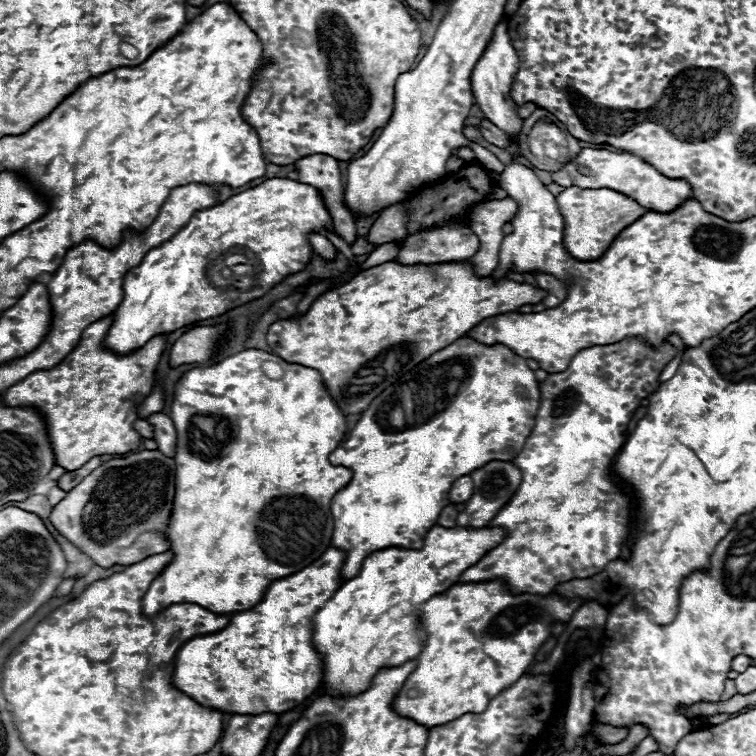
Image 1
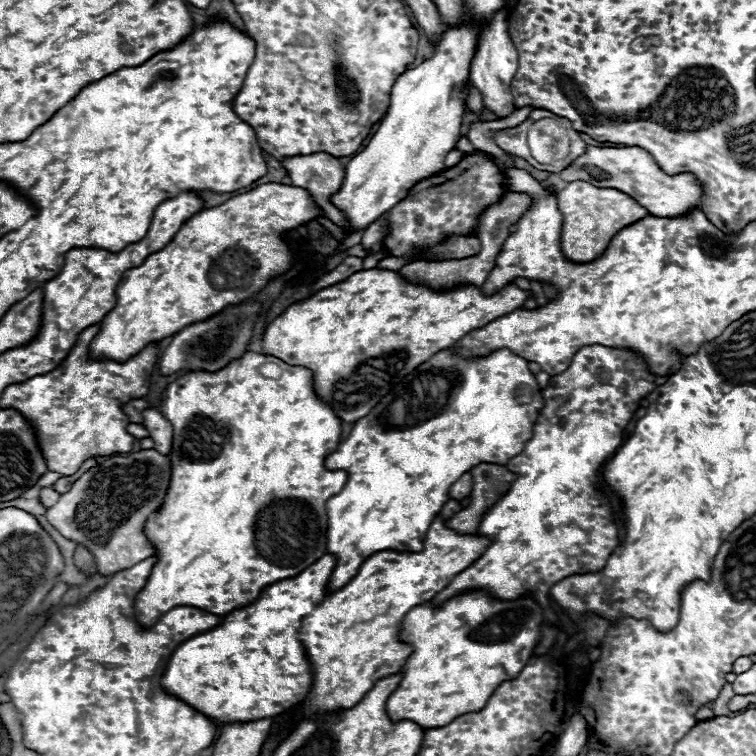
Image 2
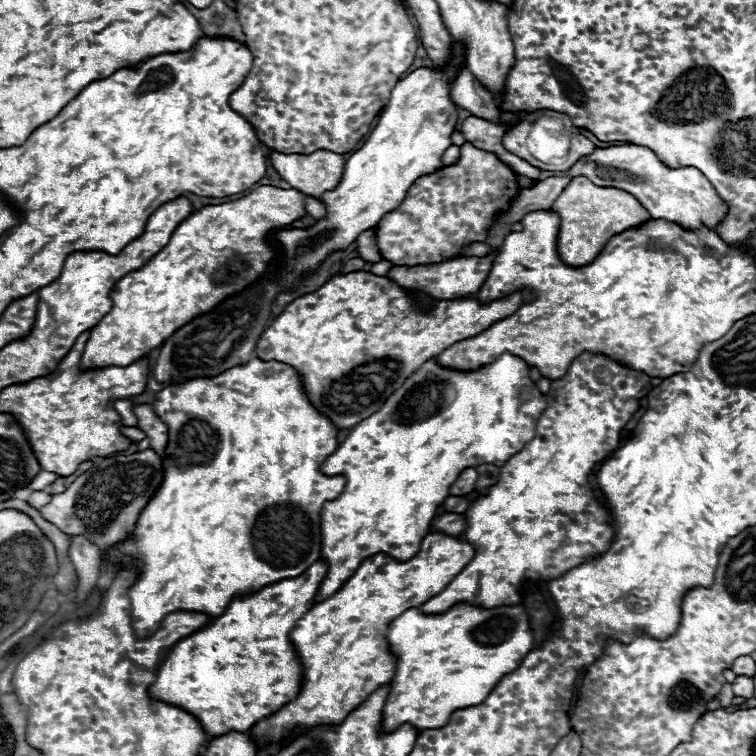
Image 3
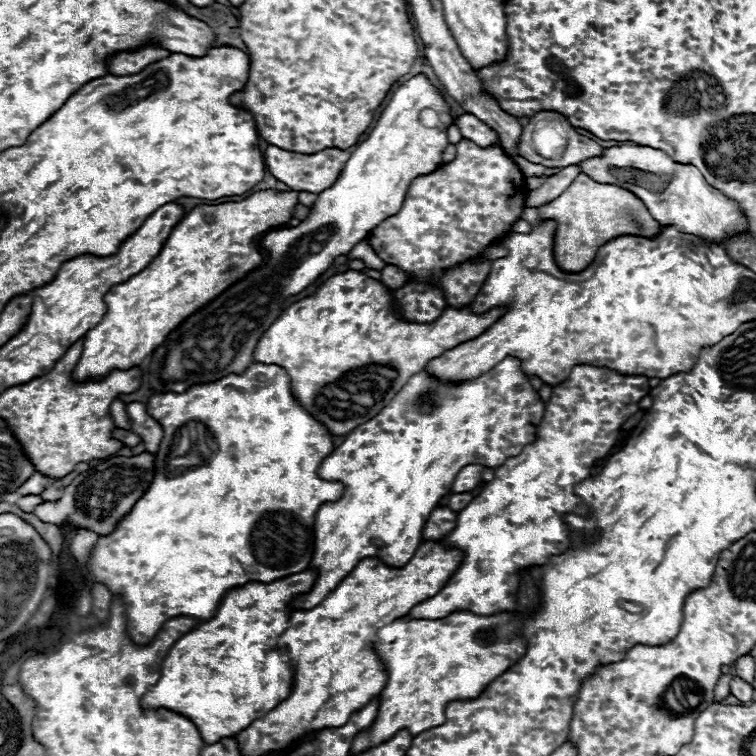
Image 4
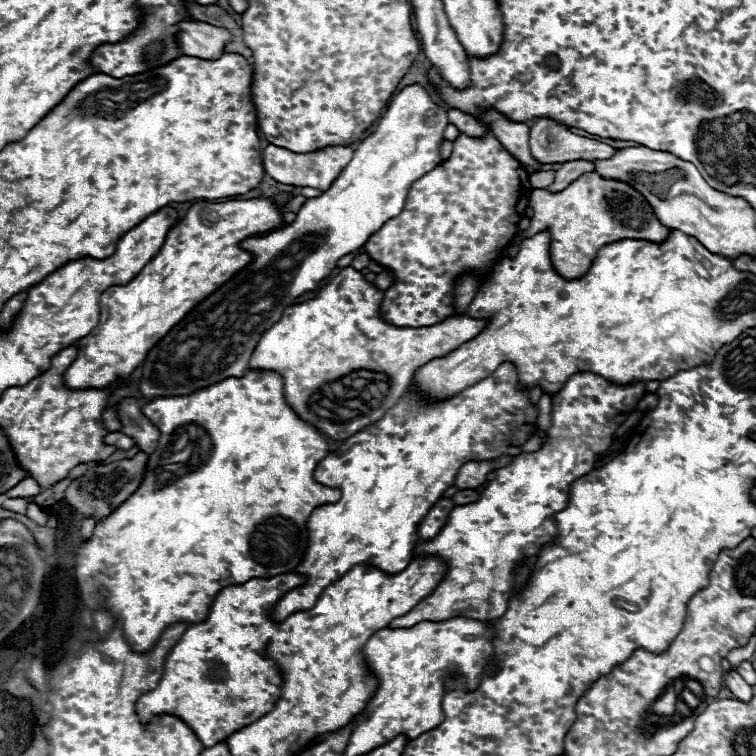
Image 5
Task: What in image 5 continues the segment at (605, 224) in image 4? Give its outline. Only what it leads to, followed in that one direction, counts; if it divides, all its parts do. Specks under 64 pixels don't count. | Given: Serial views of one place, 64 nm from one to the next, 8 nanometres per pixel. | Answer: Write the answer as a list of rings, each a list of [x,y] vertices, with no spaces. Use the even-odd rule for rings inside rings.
[[[596,172],[580,176],[562,192],[550,192],[546,188],[532,190],[528,206],[534,210],[534,216],[530,218],[530,226],[522,230],[518,236],[530,238],[542,230],[548,230],[552,240],[550,262],[564,280],[582,278],[592,266],[594,254],[606,244],[626,238],[660,244],[670,234],[670,230],[664,224],[660,224],[660,220],[652,212],[652,206],[648,204],[648,200],[644,200],[644,196],[640,196],[628,184],[618,180],[604,180]]]

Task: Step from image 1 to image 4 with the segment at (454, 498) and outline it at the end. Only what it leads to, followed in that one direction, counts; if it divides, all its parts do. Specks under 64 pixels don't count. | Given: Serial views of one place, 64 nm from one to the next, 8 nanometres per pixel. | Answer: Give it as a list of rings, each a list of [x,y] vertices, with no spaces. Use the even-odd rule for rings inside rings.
[[[482,464],[464,466],[452,484],[452,492],[470,492],[470,490],[478,488],[482,482],[482,470],[484,470]]]

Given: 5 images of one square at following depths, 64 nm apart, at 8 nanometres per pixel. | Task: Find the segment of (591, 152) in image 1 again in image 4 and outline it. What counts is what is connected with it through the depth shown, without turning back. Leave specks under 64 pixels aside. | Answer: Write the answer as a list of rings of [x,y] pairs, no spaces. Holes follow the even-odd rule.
[[[636,144],[614,146],[608,148],[604,156],[584,160],[582,172],[594,180],[600,180],[602,184],[620,184],[622,188],[636,192],[656,222],[662,226],[676,226],[684,234],[694,234],[708,242],[726,244],[730,236],[748,230],[748,218],[736,200],[726,198],[720,190],[712,188],[696,166],[674,162],[662,150]]]

